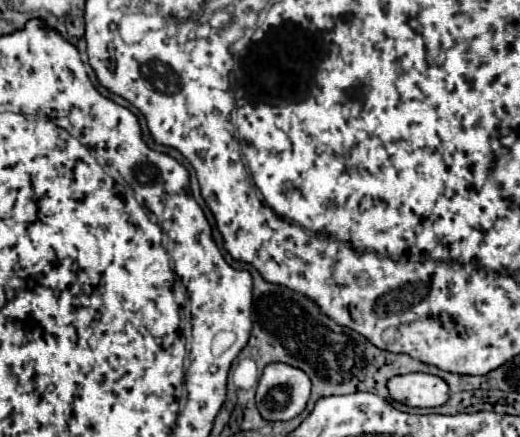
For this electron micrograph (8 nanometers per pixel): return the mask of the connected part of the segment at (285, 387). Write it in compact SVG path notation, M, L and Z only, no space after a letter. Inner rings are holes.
M271 363L259 379L255 405L265 421L289 421L305 409L309 393L311 383L303 371L285 363Z

